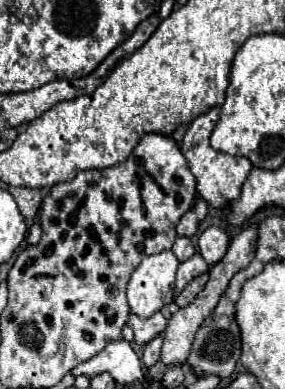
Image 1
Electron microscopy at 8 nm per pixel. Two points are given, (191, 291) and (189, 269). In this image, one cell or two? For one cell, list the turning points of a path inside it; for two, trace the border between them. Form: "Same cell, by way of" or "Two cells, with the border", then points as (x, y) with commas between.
Two cells, with the border (180, 288), (185, 288), (185, 286), (189, 284), (189, 282), (192, 282), (195, 278), (197, 278), (197, 276), (200, 276), (204, 273), (208, 273)

